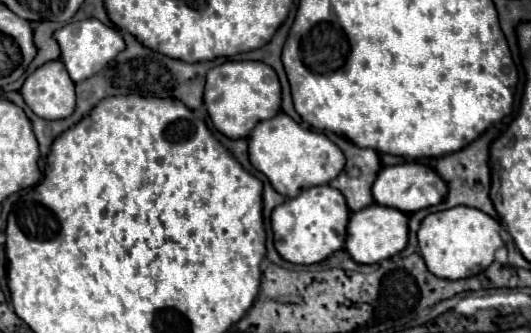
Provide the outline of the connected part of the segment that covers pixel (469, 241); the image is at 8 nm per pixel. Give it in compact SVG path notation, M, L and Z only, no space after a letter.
M455 206L449 210L441 210L423 218L421 228L417 232L419 238L419 252L429 268L439 278L459 280L469 278L483 272L493 260L495 250L503 246L501 240L501 226L489 214L469 206Z

